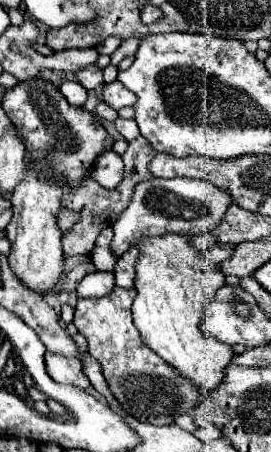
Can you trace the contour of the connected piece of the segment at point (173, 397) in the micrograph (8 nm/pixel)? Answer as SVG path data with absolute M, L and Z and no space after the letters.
M115 286L103 298L79 298L75 320L79 334L83 334L89 342L89 354L101 364L103 376L129 414L137 420L149 424L171 424L175 416L189 412L199 402L199 392L187 384L165 360L161 360L149 346L141 342L139 330L131 318L131 304L135 300L135 290Z

